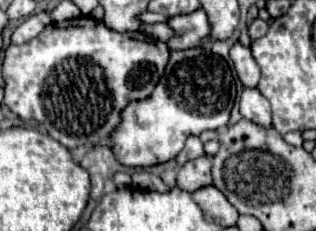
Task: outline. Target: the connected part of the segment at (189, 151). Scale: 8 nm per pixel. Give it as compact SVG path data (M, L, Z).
M189 137L183 151L175 157L177 167L183 167L187 161L191 161L193 157L199 157L203 153L203 143L199 141L199 137Z

